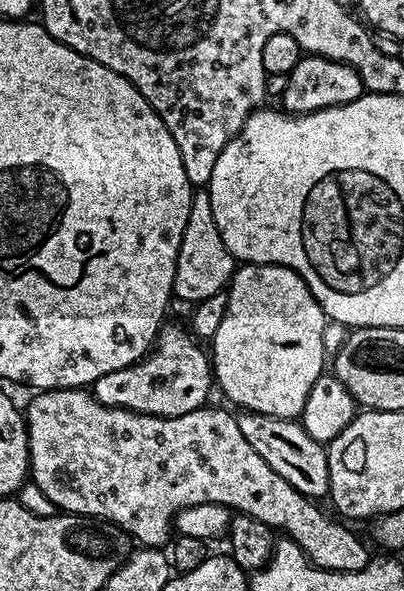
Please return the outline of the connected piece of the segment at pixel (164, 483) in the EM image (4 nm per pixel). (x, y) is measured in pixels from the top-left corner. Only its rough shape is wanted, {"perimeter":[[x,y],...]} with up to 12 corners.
{"perimeter":[[85,387],[23,409],[60,512],[170,544],[219,503],[318,569],[368,547],[275,475],[228,408],[156,417]]}

